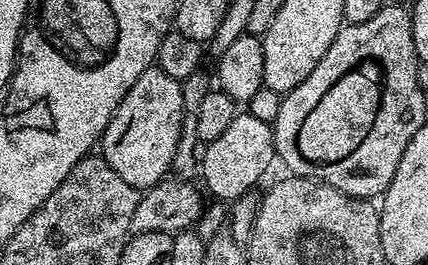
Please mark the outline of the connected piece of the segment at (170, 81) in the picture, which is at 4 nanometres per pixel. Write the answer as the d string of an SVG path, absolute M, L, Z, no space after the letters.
M154 64L131 84L131 92L127 92L119 108L115 108L107 128L101 133L100 157L138 192L147 191L157 182L166 181L173 169L182 120L181 83Z

